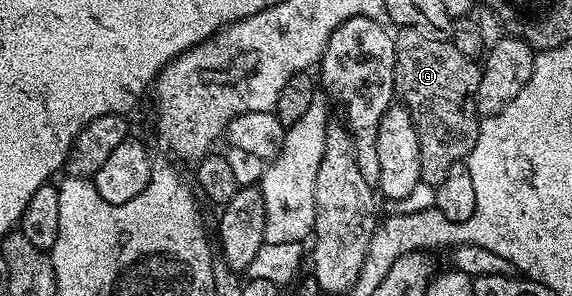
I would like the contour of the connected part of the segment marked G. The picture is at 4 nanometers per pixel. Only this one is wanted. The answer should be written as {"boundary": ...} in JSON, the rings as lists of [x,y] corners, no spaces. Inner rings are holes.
{"boundary":[[[400,29],[395,38],[395,96],[410,111],[414,119],[414,131],[418,131],[418,155],[422,155],[420,180],[425,186],[435,187],[442,183],[442,179],[446,179],[446,175],[450,175],[450,167],[461,164],[467,158],[478,139],[481,118],[476,111],[476,92],[481,66],[473,58],[462,55],[462,51],[458,51],[451,40],[443,37],[431,37],[417,29]]]}

